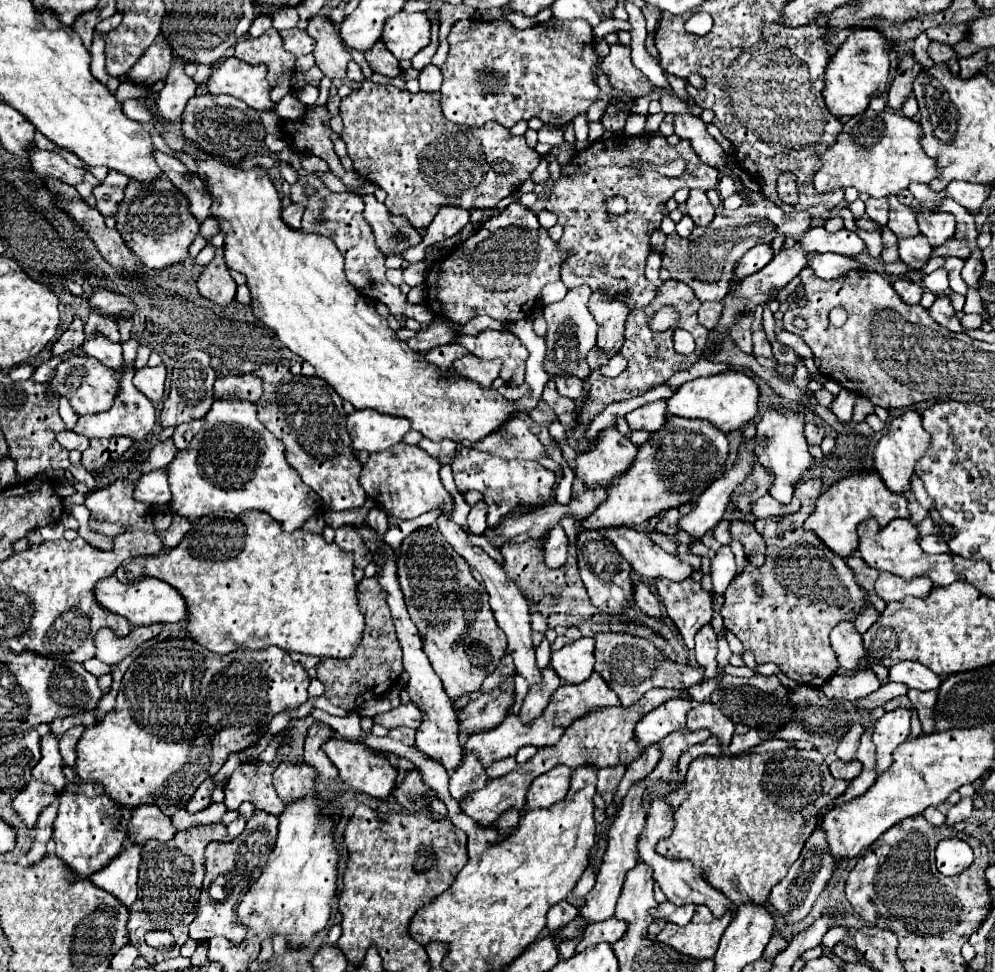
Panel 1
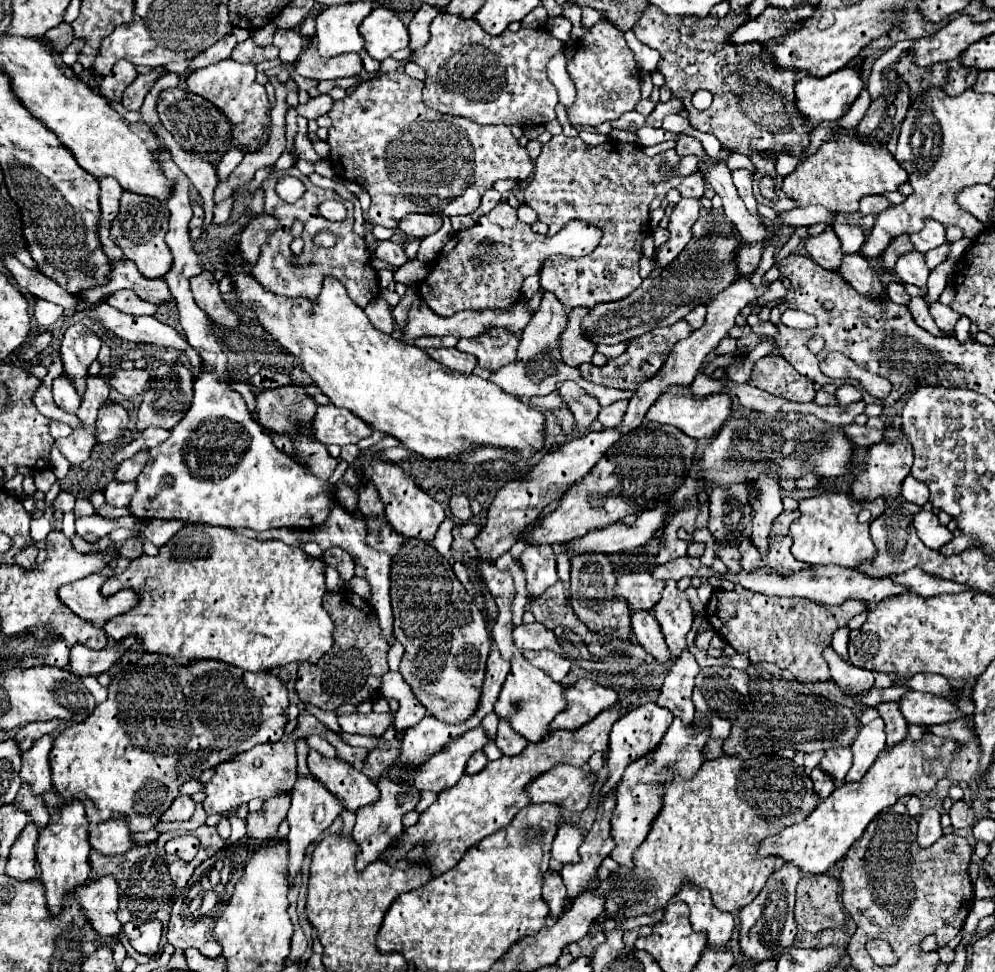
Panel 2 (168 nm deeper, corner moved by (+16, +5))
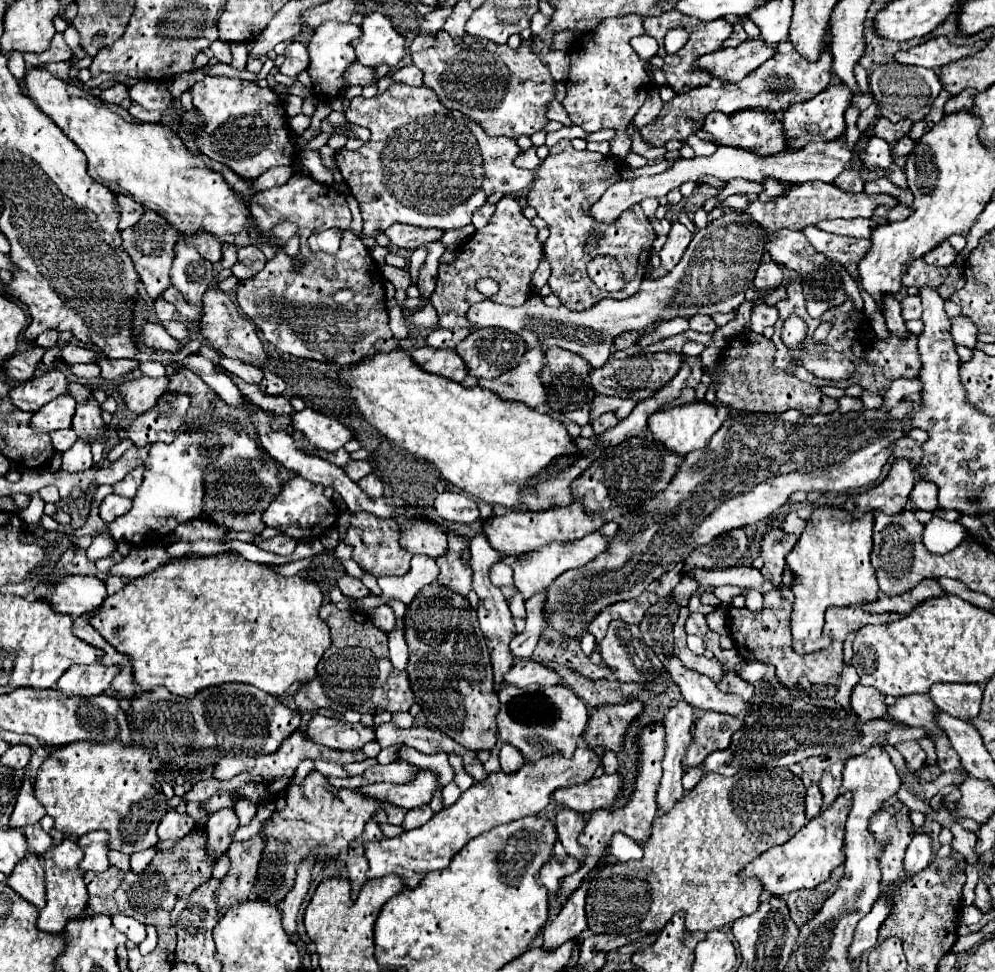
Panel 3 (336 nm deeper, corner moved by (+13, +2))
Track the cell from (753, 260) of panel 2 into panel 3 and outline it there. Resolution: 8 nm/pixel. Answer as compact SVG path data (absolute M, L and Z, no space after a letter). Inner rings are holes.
M765 252L763 258L761 258L761 264L757 268L757 274L755 274L755 280L753 284L761 290L761 288L773 288L773 286L779 286L783 282L783 274L781 274L781 268L771 260L771 256Z

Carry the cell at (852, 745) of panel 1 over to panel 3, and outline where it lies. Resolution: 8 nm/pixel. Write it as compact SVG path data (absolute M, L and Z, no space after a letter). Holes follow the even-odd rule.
M837 760L829 768L825 768L825 772L823 772L821 780L819 780L819 788L823 792L823 810L839 796L843 766L845 766L845 760Z

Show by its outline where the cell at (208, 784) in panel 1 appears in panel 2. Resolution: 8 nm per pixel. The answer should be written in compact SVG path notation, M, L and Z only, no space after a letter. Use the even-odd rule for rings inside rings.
M176 797L172 807L168 807L168 811L160 817L162 821L188 821L194 813L194 801L190 797Z

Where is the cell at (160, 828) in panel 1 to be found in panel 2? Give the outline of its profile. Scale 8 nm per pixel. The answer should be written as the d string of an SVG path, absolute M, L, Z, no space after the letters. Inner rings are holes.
M110 819L108 823L90 825L88 841L90 847L104 857L114 857L134 847L130 841L128 823L124 823L124 819Z

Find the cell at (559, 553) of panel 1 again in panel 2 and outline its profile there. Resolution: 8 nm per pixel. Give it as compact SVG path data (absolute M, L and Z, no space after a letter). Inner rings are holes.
M528 545L520 557L526 573L526 591L528 599L538 599L548 587L558 581L556 573L556 555L552 547Z

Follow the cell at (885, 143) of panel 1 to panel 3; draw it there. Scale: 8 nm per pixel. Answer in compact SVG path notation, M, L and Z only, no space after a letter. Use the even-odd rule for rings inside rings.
M803 182L803 184L793 184L783 196L777 196L773 200L767 200L765 204L761 200L748 202L744 197L733 195L723 201L723 206L733 208L740 212L747 212L755 222L759 222L767 232L775 232L781 228L789 228L789 230L803 230L805 226L813 226L819 220L833 220L833 218L871 218L875 206L879 204L887 204L887 206L897 206L899 200L891 194L853 194L847 190L841 190L835 184L827 184L827 182Z

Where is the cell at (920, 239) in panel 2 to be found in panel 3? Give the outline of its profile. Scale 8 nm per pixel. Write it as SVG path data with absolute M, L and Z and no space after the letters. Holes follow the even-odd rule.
M943 240L935 250L929 250L929 252L923 256L923 260L925 260L927 264L933 264L933 266L949 266L949 264L955 260L955 256L957 256L955 248L953 248L947 240Z

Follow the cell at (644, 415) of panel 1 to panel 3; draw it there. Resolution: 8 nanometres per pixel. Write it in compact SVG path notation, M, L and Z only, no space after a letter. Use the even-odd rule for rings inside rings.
M603 414L603 416L599 416L597 420L593 420L593 430L595 430L595 434L599 436L601 432L605 432L607 428L611 428L611 426L615 426L619 420L617 420L617 416L615 414Z

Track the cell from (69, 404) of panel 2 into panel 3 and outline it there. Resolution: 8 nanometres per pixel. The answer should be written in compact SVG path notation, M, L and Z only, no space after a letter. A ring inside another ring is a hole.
M61 394L59 398L45 404L31 418L31 426L39 432L53 432L61 428L71 428L71 418L75 414L75 400L69 394Z

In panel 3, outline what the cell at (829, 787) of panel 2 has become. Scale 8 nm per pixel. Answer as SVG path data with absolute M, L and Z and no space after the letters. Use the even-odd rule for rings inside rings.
M813 784L809 790L807 790L807 818L813 818L819 814L821 810L821 802L823 802L823 794L819 790L819 784Z

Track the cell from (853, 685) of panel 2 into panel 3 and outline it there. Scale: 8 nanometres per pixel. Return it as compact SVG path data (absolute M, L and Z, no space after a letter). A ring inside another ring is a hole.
M857 684L851 692L851 710L861 718L861 720L873 720L873 718L881 718L887 714L887 706L885 706L885 696L879 694L879 690L875 688L867 688Z

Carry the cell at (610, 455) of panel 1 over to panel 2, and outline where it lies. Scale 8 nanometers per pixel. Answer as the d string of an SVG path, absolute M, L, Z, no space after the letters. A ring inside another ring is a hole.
M564 381L560 383L558 393L562 395L562 399L566 401L568 409L574 413L574 419L578 423L578 431L582 433L596 417L600 411L600 403L596 397L588 395L586 391L582 391L576 383L572 381Z

